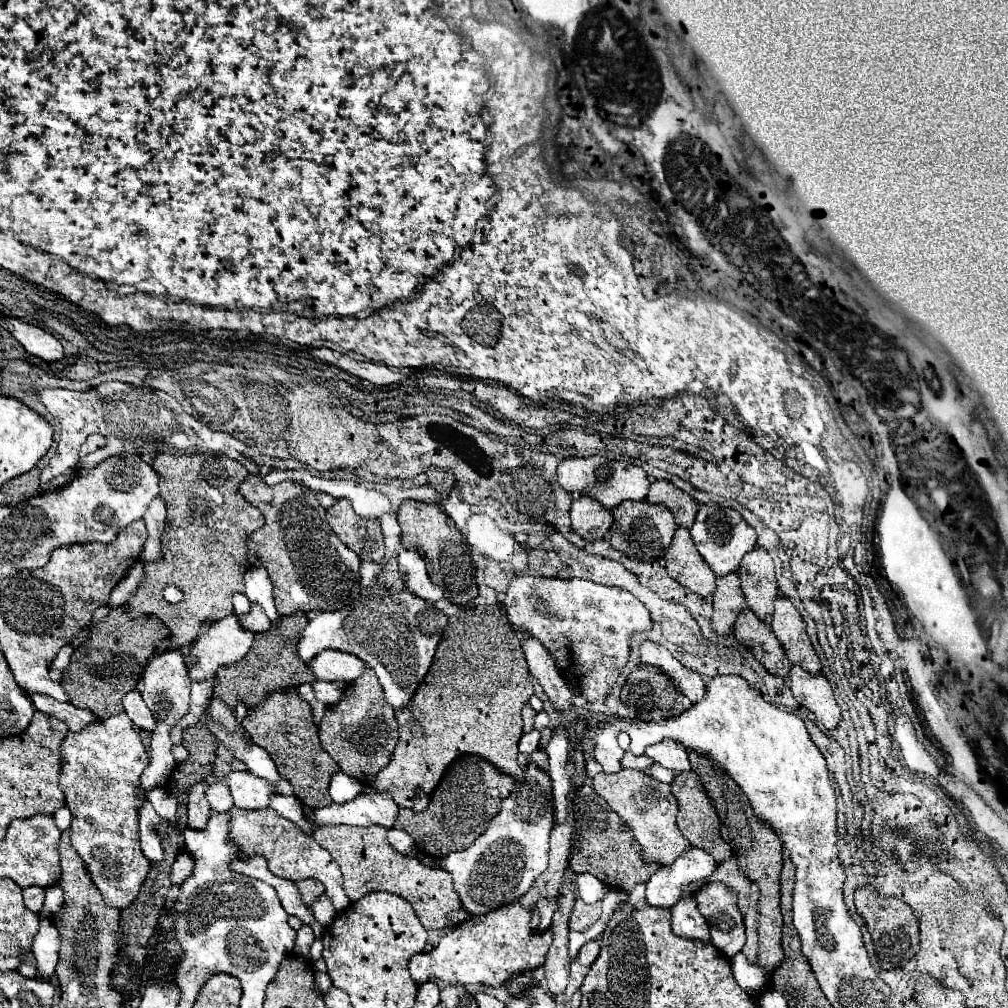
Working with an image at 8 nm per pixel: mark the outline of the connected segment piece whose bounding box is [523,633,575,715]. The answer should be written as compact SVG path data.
M523 633L523 651L525 651L527 665L529 665L529 673L533 677L537 677L539 685L543 687L545 695L553 703L555 711L559 715L567 713L573 707L571 699L573 699L575 691L565 683L565 679L555 669L553 657L549 653L545 653L545 649L543 649L543 645L539 645L539 641L535 641L533 637L527 637L527 633Z

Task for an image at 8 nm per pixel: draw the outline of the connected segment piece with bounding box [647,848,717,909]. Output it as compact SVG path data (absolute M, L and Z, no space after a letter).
M691 848L671 865L661 867L647 883L647 903L669 909L681 899L681 887L713 873L715 860L703 849Z

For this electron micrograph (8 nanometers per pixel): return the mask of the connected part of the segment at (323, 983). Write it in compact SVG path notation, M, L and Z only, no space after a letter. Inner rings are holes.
M323 959L313 961L313 965L315 965L315 983L319 985L319 991L325 995L327 987L331 987L331 977L327 973L327 965L325 965Z

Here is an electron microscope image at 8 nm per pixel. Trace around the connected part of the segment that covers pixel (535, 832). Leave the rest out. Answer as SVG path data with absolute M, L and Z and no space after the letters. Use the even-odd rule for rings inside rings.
M529 765L527 777L501 801L501 809L489 821L485 833L463 851L441 859L441 867L453 875L455 891L471 915L483 915L517 901L529 891L535 877L548 867L549 841L555 826L551 779L545 771Z

